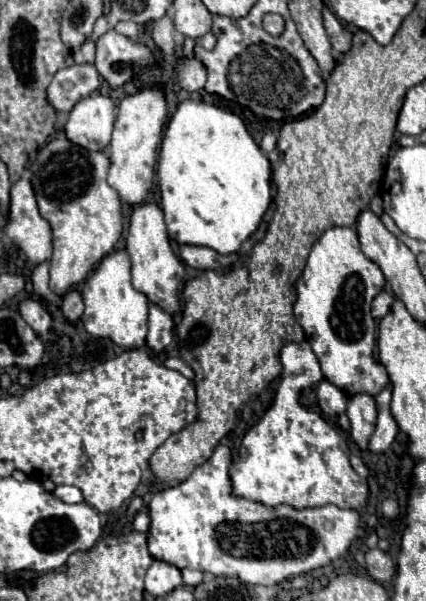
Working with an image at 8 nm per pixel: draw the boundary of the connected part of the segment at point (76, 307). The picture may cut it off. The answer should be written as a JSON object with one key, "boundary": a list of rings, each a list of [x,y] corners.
{"boundary":[[[71,289],[63,295],[63,305],[61,311],[65,315],[65,319],[69,319],[71,323],[77,321],[83,313],[83,301],[81,301],[81,293],[77,289]]]}

